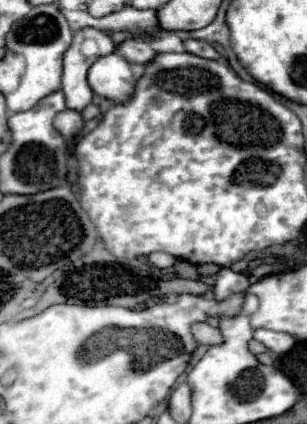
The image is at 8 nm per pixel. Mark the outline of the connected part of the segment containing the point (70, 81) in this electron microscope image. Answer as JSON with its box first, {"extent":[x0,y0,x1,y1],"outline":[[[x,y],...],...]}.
{"extent":[61,28,115,110],"outline":[[[81,28],[73,34],[73,42],[63,56],[63,78],[61,90],[67,100],[67,108],[83,110],[93,96],[93,90],[87,82],[89,66],[105,56],[115,52],[113,40],[95,28]]]}

